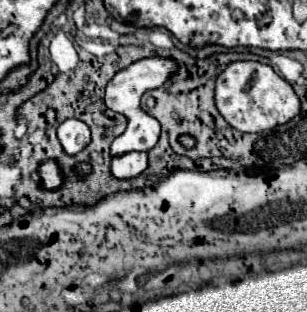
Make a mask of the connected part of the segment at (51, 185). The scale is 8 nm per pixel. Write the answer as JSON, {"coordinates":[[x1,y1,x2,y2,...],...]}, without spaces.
{"coordinates":[[53,159,45,161,45,163,39,167,37,175,39,175,39,179,41,179,41,183,43,183,45,189,57,189,57,187,61,185,61,179,63,179,63,173,61,173,59,165,57,165]]}

